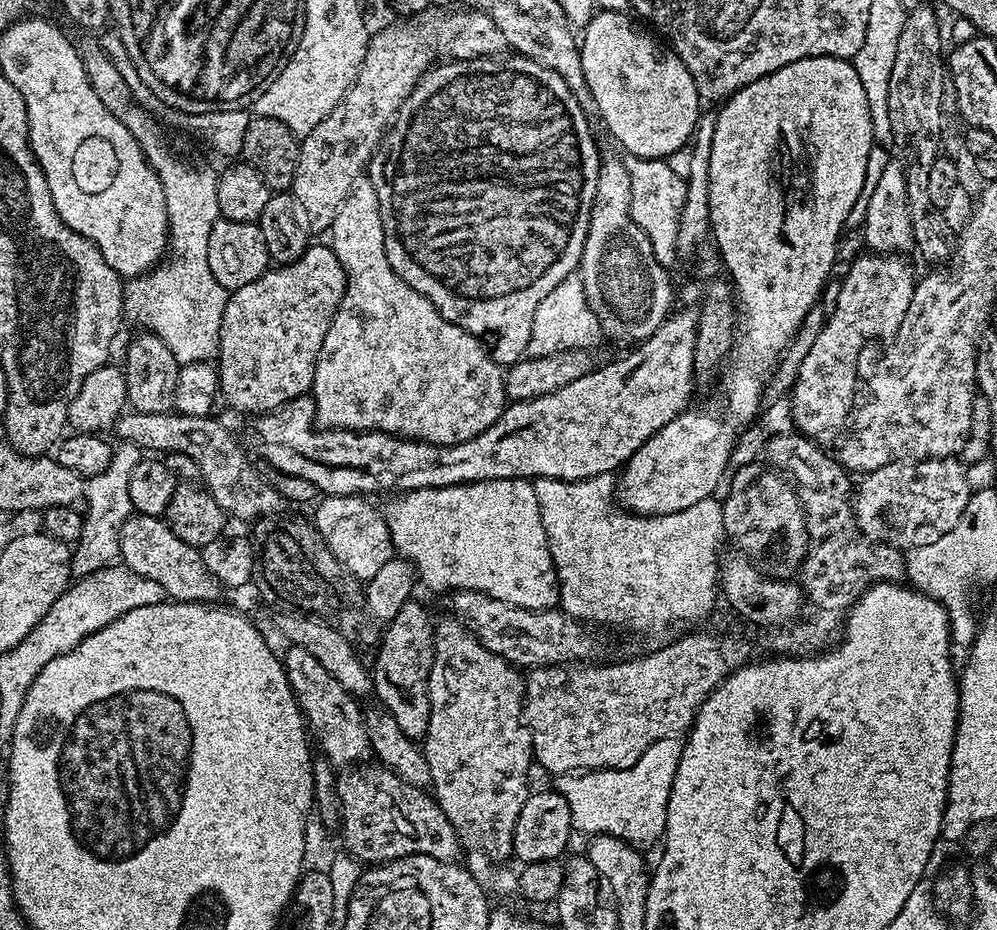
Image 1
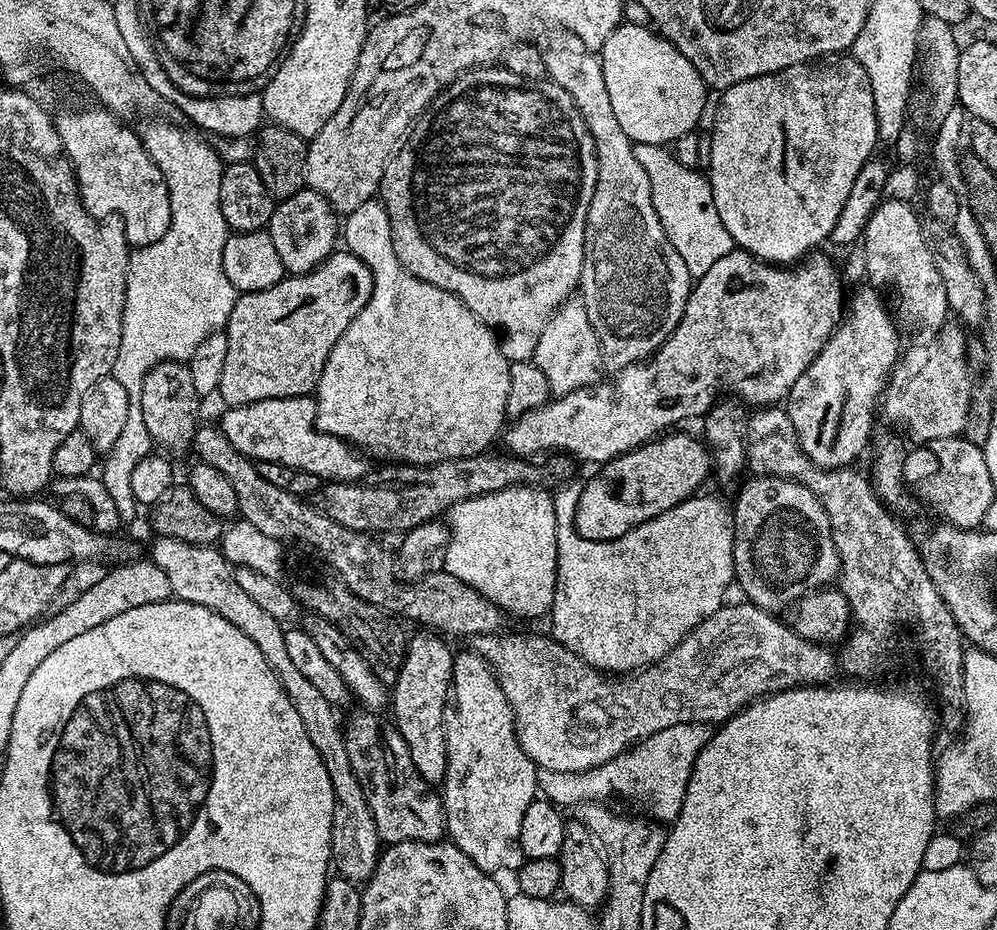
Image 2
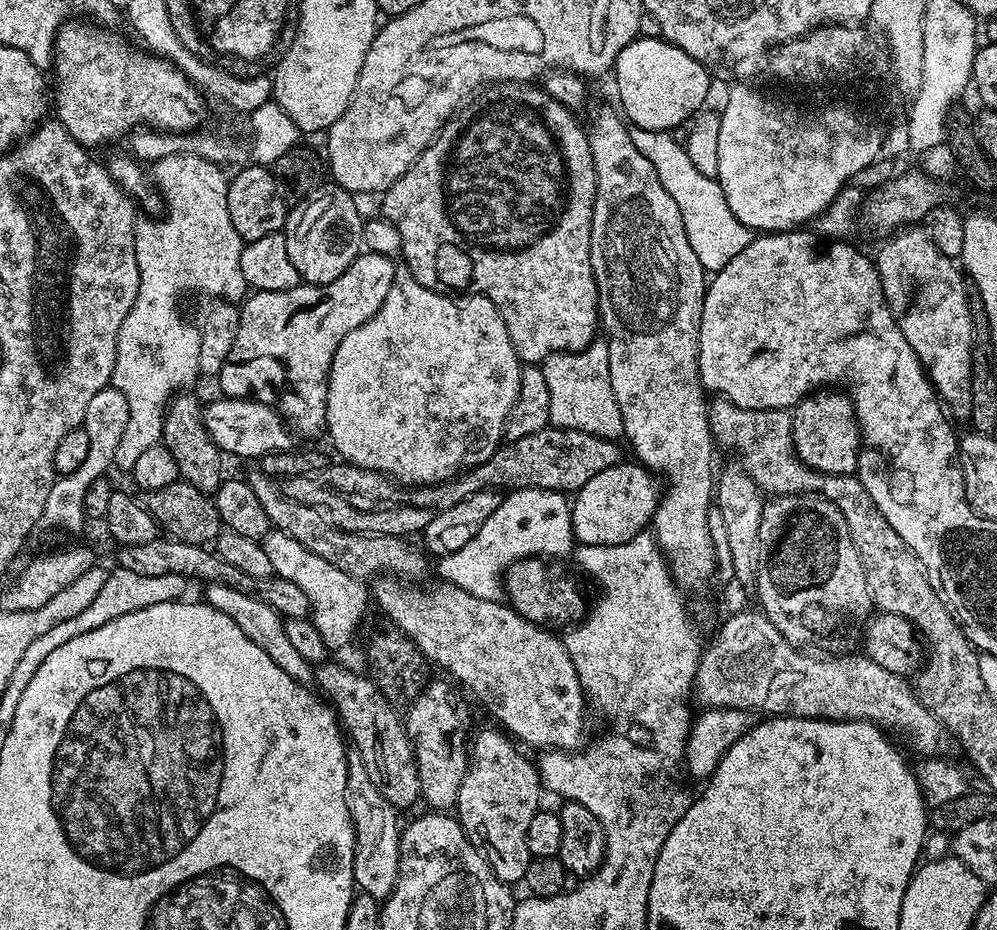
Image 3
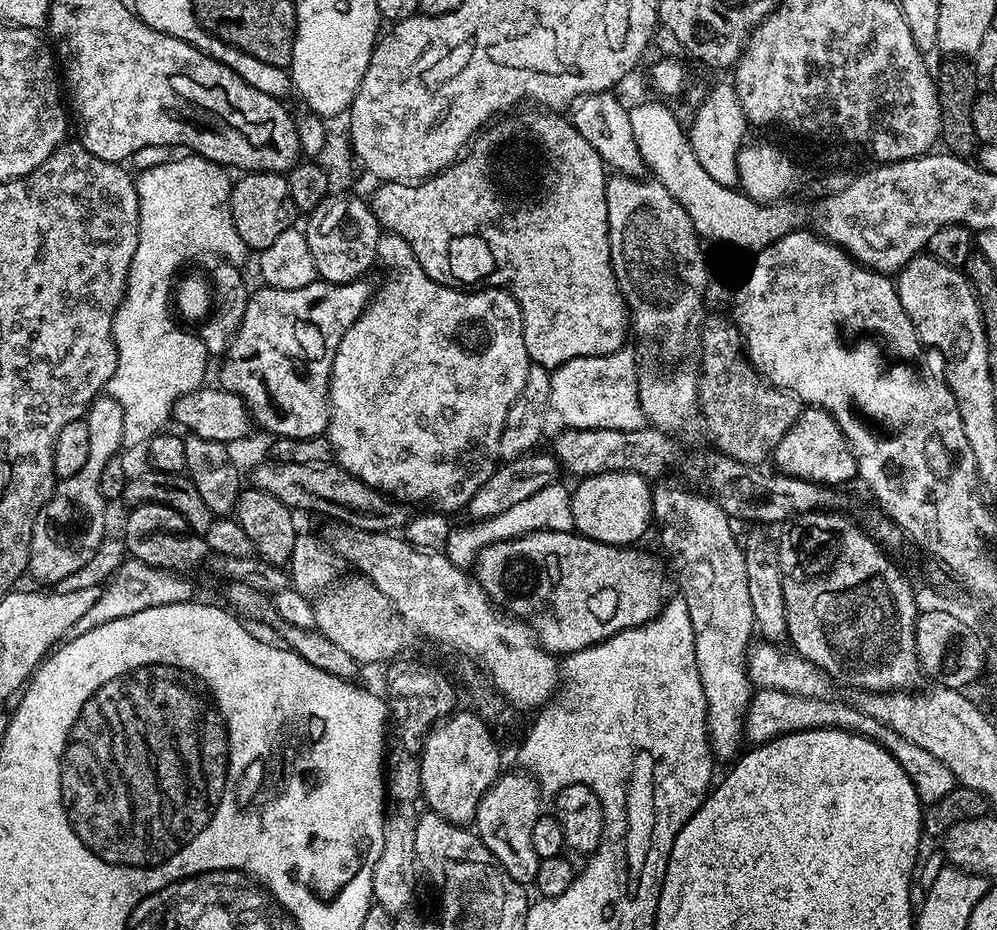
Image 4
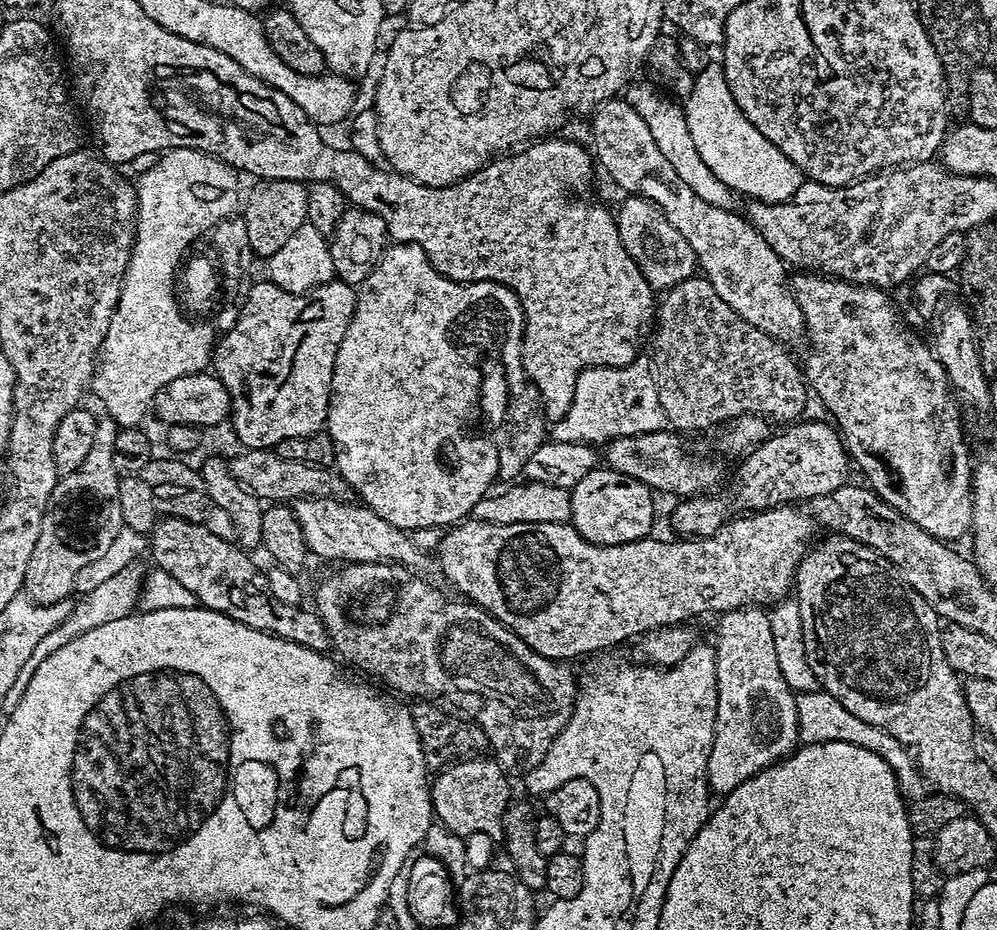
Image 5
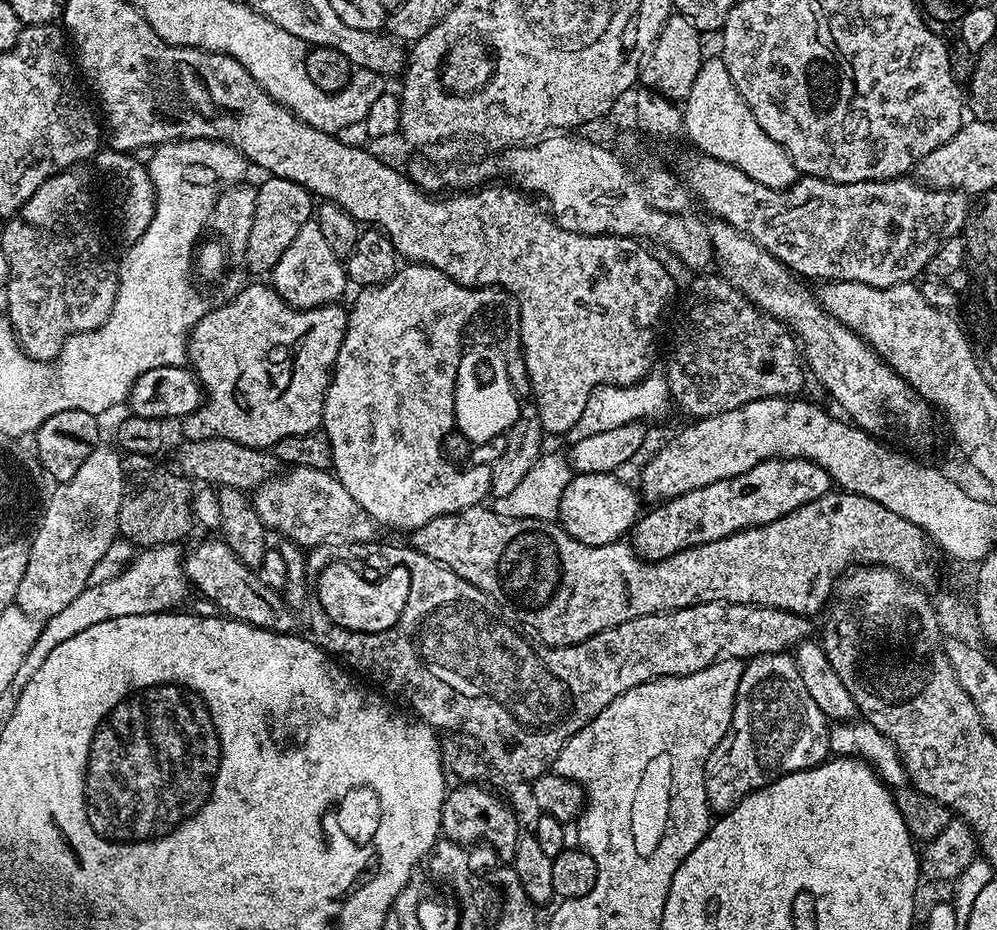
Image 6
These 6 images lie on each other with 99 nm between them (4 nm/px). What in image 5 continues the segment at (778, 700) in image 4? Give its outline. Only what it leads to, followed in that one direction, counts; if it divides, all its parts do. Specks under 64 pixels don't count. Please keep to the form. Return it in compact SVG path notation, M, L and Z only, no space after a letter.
M823 690L799 693L796 697L796 709L800 723L800 740L804 744L850 742L850 746L862 746L862 750L870 750L878 754L884 759L886 766L890 766L905 801L911 802L929 795L930 785L920 772L920 767L916 765L915 755L905 748L902 742L898 742L894 734L878 726L870 726L870 722L862 722L862 718L850 714L850 710L846 710L846 706L838 702L838 698L834 698Z

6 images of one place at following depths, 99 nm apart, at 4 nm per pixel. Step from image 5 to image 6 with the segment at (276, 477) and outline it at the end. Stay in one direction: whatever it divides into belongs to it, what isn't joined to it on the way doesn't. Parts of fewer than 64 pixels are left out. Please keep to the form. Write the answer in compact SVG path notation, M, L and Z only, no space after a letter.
M215 436L201 440L184 440L175 463L183 475L204 486L220 488L238 488L255 490L270 477L281 471L282 465L276 458L275 451L254 446L242 446L242 442L234 442L230 438Z

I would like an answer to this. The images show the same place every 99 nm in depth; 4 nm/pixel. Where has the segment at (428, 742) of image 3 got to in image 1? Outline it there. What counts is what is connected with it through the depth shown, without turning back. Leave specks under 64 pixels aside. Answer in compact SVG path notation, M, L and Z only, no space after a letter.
M409 599L392 620L387 621L382 639L375 653L376 665L371 665L370 675L374 696L384 703L383 707L398 722L402 734L419 741L428 732L430 718L430 698L428 697L428 672L432 669L434 648L434 620L416 601Z

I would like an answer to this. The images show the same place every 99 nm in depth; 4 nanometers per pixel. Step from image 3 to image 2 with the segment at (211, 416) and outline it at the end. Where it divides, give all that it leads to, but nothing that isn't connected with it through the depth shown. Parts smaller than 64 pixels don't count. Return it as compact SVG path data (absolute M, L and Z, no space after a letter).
M291 396L290 398L266 398L253 404L237 403L218 421L220 431L226 434L228 441L244 456L253 462L282 462L282 466L294 466L294 470L306 470L306 474L318 474L322 482L352 483L361 480L370 471L369 457L359 448L347 444L316 428L316 401L312 396Z

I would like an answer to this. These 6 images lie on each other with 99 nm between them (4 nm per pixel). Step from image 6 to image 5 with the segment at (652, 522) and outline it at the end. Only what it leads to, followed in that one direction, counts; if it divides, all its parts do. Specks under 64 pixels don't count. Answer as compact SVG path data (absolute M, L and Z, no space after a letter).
M820 420L804 423L793 423L792 432L769 435L764 443L747 453L739 461L740 469L729 492L717 491L681 499L680 505L672 512L675 535L680 538L712 536L729 523L733 514L751 514L765 508L790 506L800 502L796 500L807 502L842 487L849 479L850 456L841 433L831 423L823 424Z

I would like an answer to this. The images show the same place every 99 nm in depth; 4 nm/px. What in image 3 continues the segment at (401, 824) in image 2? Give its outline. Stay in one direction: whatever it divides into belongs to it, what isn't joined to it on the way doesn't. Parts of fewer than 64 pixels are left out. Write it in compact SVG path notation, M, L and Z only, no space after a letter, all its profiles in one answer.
M332 663L315 665L315 687L323 693L327 703L332 705L338 715L343 731L350 737L351 747L352 744L356 747L353 748L355 755L359 756L362 766L366 766L366 774L370 774L370 782L374 782L374 786L391 802L393 808L403 810L410 807L415 800L421 799L420 779L416 769L414 741L408 735L401 713L400 716L396 713L399 711L363 671L355 672L344 664Z

